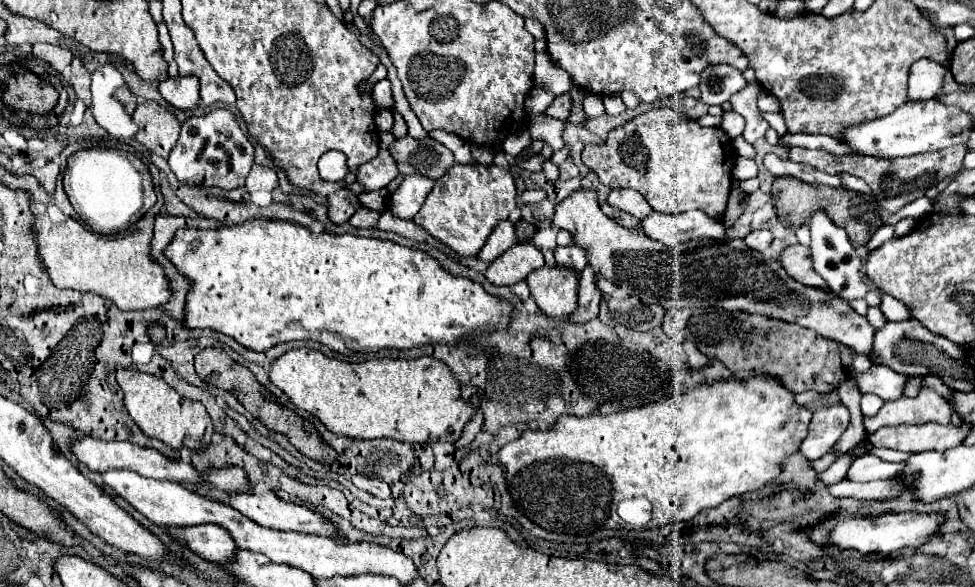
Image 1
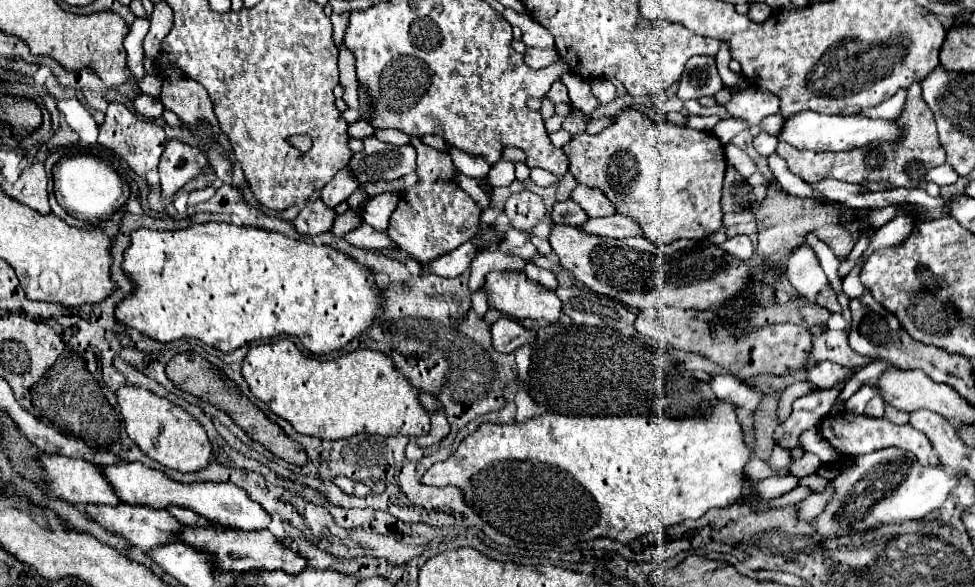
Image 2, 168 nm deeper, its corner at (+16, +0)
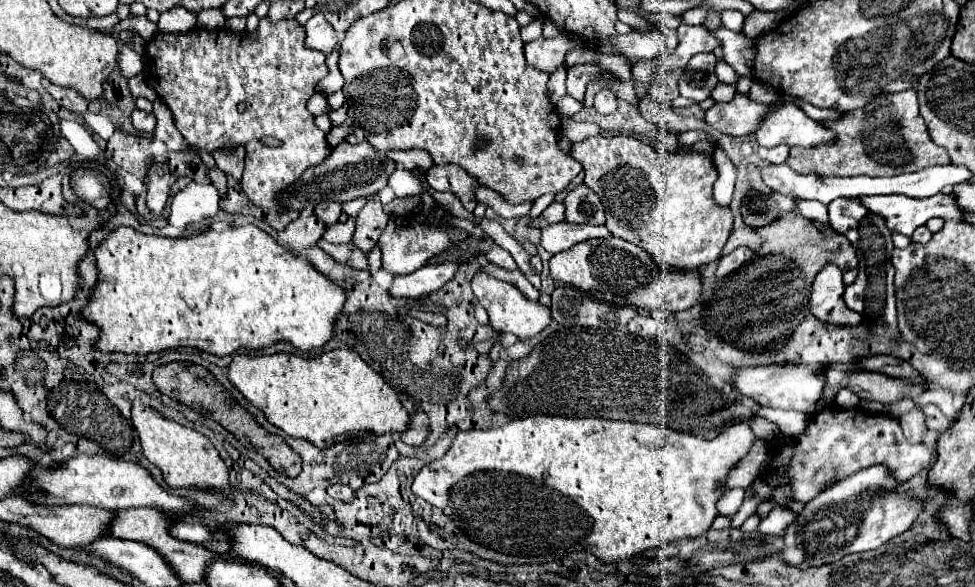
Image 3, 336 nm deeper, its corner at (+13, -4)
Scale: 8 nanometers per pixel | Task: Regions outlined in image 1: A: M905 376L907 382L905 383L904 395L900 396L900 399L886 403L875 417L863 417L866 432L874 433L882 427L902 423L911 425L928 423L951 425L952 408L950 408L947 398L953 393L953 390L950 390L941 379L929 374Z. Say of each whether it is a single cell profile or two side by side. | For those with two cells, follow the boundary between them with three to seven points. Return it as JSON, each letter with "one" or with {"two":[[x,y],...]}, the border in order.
{"A":{"two":[[904,395],[915,395],[926,385],[946,398]]}}

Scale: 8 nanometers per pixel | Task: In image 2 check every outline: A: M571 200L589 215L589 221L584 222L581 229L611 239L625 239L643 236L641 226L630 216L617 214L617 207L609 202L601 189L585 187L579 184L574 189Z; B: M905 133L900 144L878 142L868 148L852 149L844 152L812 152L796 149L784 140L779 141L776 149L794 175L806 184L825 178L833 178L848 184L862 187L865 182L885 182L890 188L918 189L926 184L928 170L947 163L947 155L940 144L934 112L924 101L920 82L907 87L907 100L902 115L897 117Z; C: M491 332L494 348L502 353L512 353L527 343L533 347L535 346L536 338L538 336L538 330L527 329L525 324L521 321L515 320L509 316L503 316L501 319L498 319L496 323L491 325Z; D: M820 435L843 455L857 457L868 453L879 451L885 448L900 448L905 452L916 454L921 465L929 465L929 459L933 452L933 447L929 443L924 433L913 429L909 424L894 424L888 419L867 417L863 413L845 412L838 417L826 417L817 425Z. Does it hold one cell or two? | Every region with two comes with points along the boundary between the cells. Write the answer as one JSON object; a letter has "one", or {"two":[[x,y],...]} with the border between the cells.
{"A":{"two":[[616,214],[602,216],[589,218]]},"B":"one","C":"one","D":"one"}

